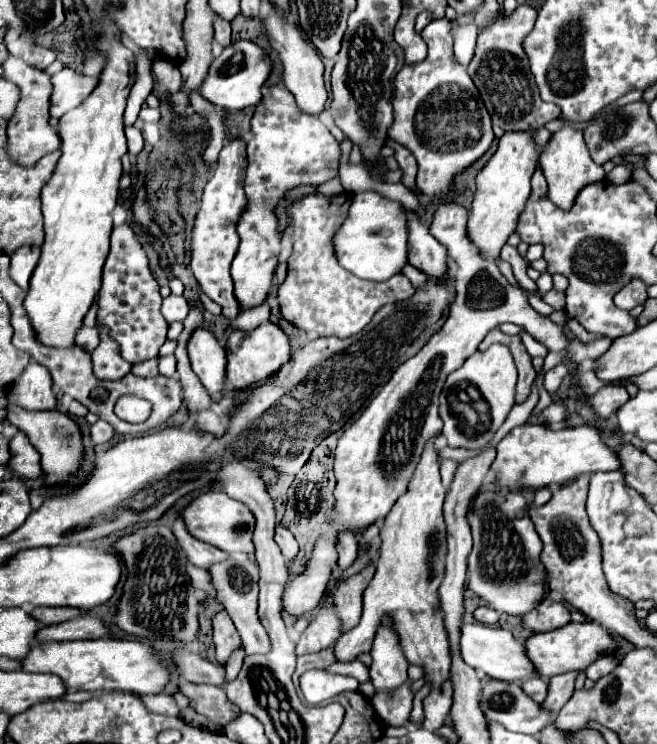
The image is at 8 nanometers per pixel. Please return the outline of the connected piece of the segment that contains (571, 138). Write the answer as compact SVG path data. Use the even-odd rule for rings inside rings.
M565 126L565 128L561 128L559 132L553 134L553 140L541 152L539 164L541 164L543 176L549 184L549 198L553 198L553 202L563 210L569 210L575 204L577 194L585 186L589 186L593 182L601 182L601 180L607 178L605 170L591 160L589 152L587 152L587 146L583 142L583 134L569 128L569 126Z

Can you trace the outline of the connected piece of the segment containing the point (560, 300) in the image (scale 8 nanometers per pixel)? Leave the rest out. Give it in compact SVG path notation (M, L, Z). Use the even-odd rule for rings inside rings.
M552 289L543 295L542 299L552 306L554 310L561 310L565 307L565 292Z

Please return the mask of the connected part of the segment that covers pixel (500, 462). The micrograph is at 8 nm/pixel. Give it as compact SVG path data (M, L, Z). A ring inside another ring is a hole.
M541 424L515 426L499 444L497 458L491 466L497 474L499 486L519 490L521 486L535 492L549 484L565 484L575 480L583 472L607 472L619 470L621 460L613 448L609 448L601 432L595 426L575 426L563 430L549 430Z

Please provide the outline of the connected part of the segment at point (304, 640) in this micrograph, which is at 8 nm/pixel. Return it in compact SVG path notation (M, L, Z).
M319 608L313 622L301 634L295 654L301 656L301 654L311 654L319 648L327 648L327 644L331 644L331 636L335 636L337 626L339 626L339 620L335 620L335 616L327 612L327 608Z

